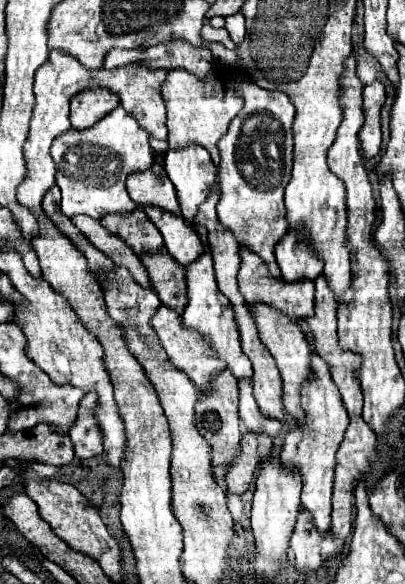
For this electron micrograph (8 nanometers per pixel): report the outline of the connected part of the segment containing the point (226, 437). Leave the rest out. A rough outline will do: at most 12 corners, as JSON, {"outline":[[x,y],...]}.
{"outline":[[227,370],[215,394],[195,406],[211,444],[211,466],[225,480],[239,454],[239,388]]}

